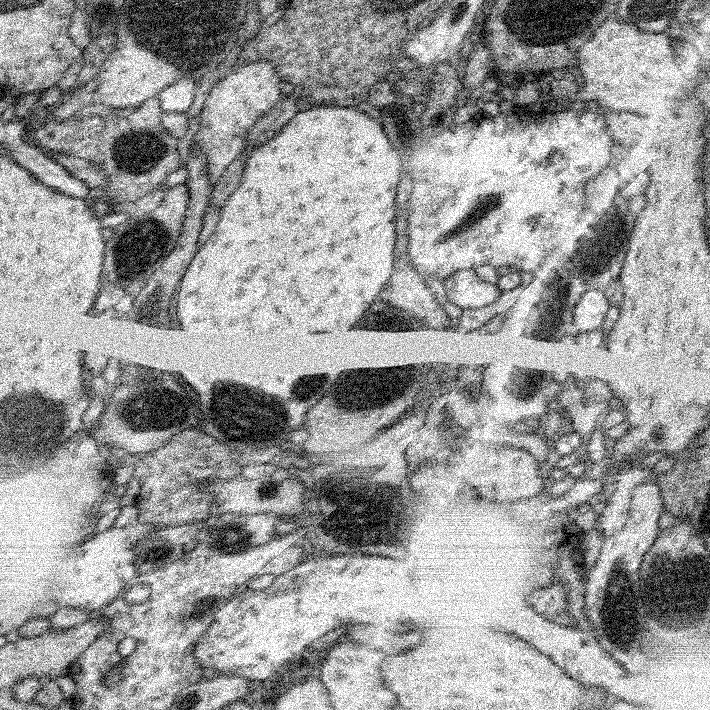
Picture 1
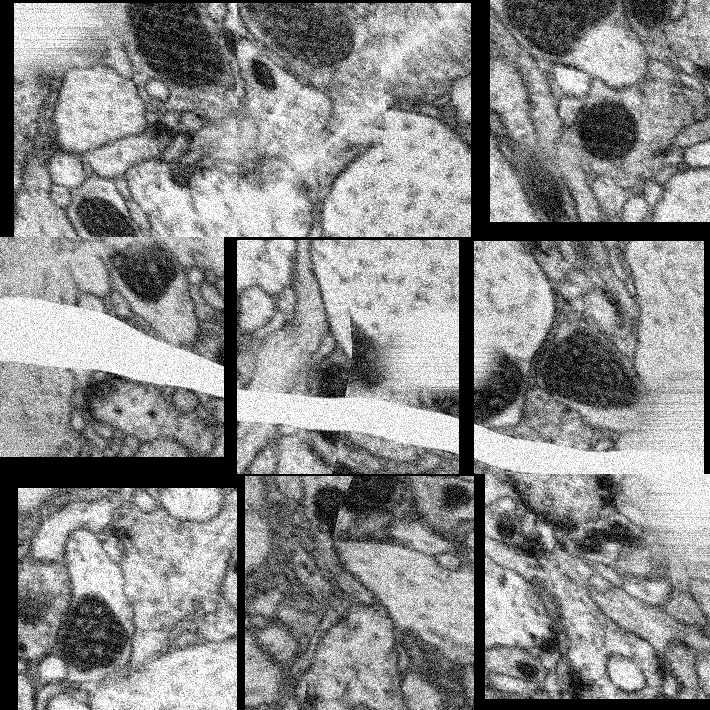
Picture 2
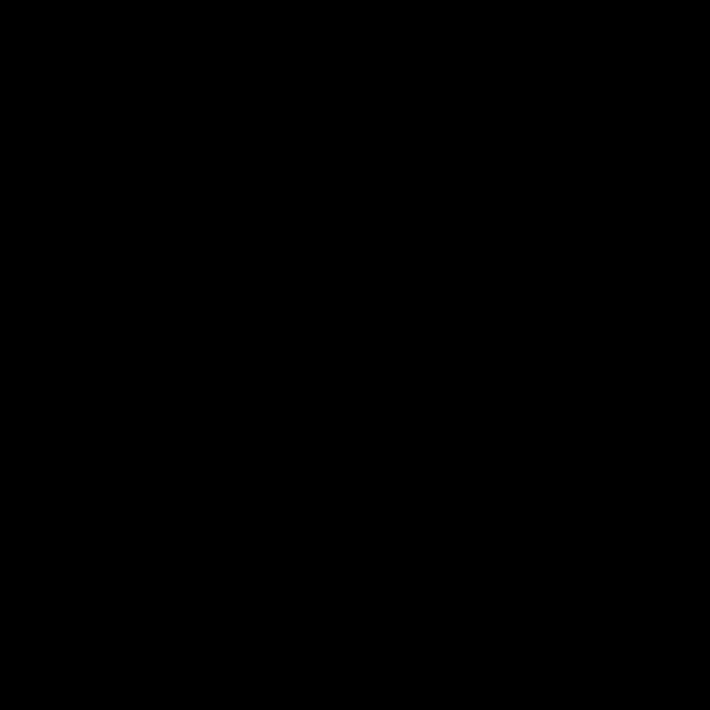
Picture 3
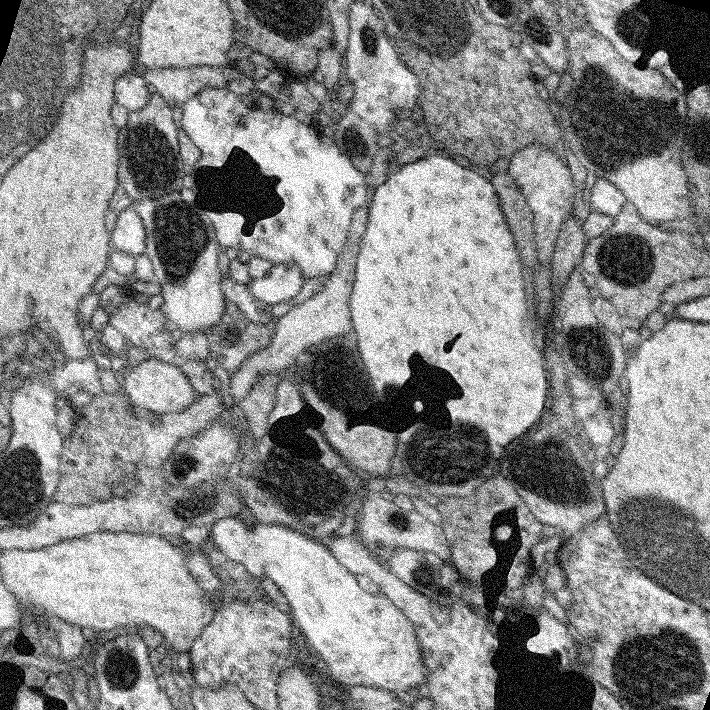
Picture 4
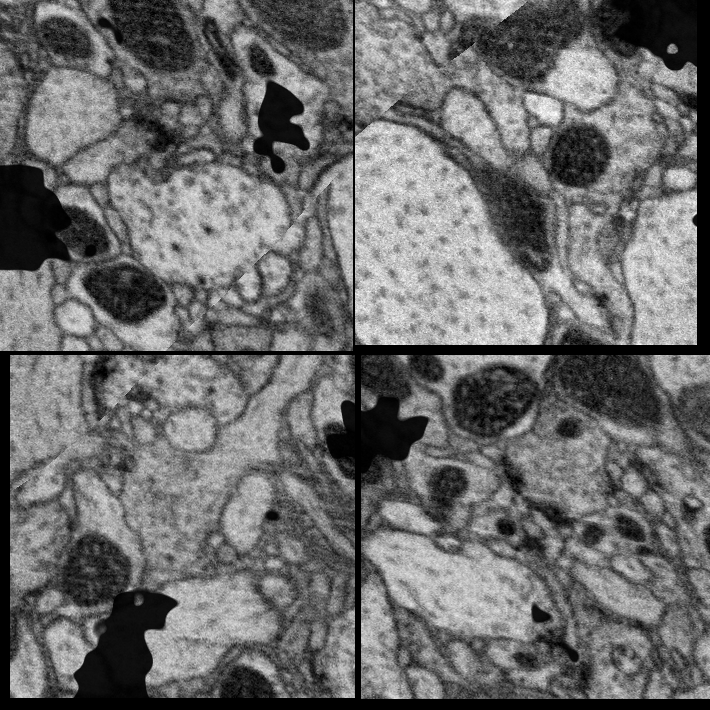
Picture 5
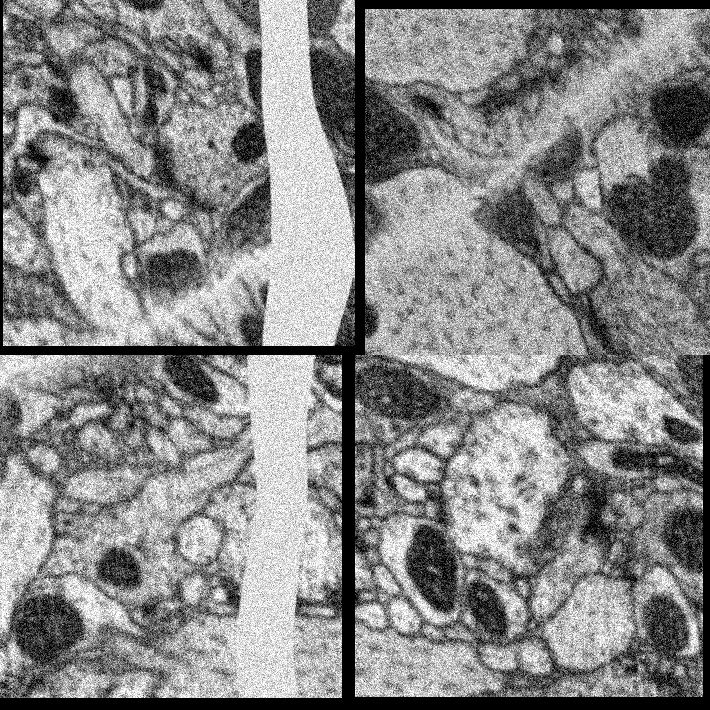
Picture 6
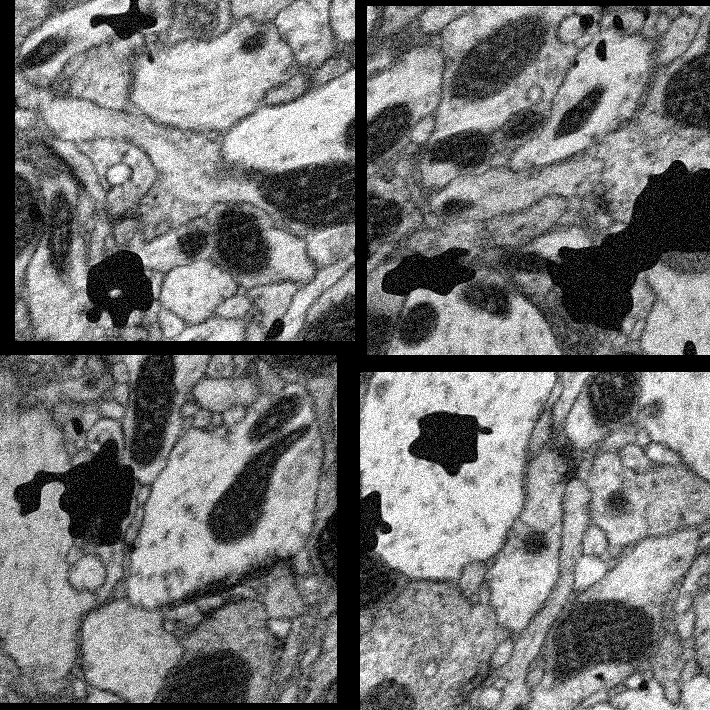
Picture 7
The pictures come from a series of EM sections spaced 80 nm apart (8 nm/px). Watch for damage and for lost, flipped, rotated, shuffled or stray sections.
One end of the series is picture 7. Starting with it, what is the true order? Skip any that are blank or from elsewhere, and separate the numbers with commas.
7, 1, 4, 2, 5, 6

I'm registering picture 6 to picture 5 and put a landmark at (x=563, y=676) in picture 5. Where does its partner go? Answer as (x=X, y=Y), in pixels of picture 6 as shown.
(x=7, y=144)

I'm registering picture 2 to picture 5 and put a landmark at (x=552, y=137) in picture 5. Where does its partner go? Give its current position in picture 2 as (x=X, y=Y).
(x=579, y=111)

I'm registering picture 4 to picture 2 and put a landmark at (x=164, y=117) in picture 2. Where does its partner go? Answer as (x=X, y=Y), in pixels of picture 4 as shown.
(x=245, y=55)

